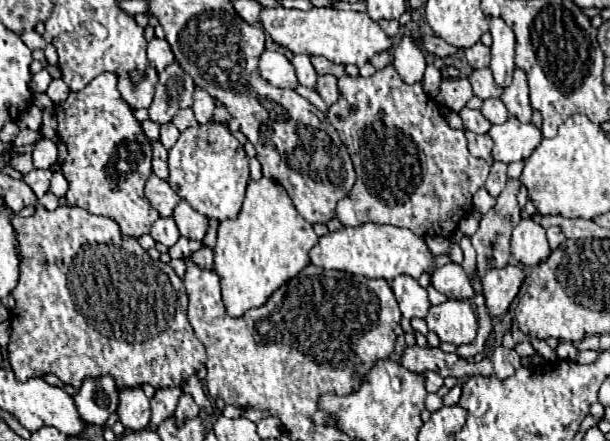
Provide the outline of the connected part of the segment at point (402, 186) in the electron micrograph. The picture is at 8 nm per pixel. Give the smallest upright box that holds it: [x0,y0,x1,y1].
[328,64,490,236]

